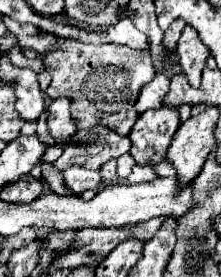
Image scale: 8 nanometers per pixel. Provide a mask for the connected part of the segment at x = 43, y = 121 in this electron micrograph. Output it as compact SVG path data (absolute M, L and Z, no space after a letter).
M46 109L37 122L36 134L39 136L41 142L47 144L47 146L53 146L57 144L57 142L49 135L48 127L47 127L47 117L49 111Z

